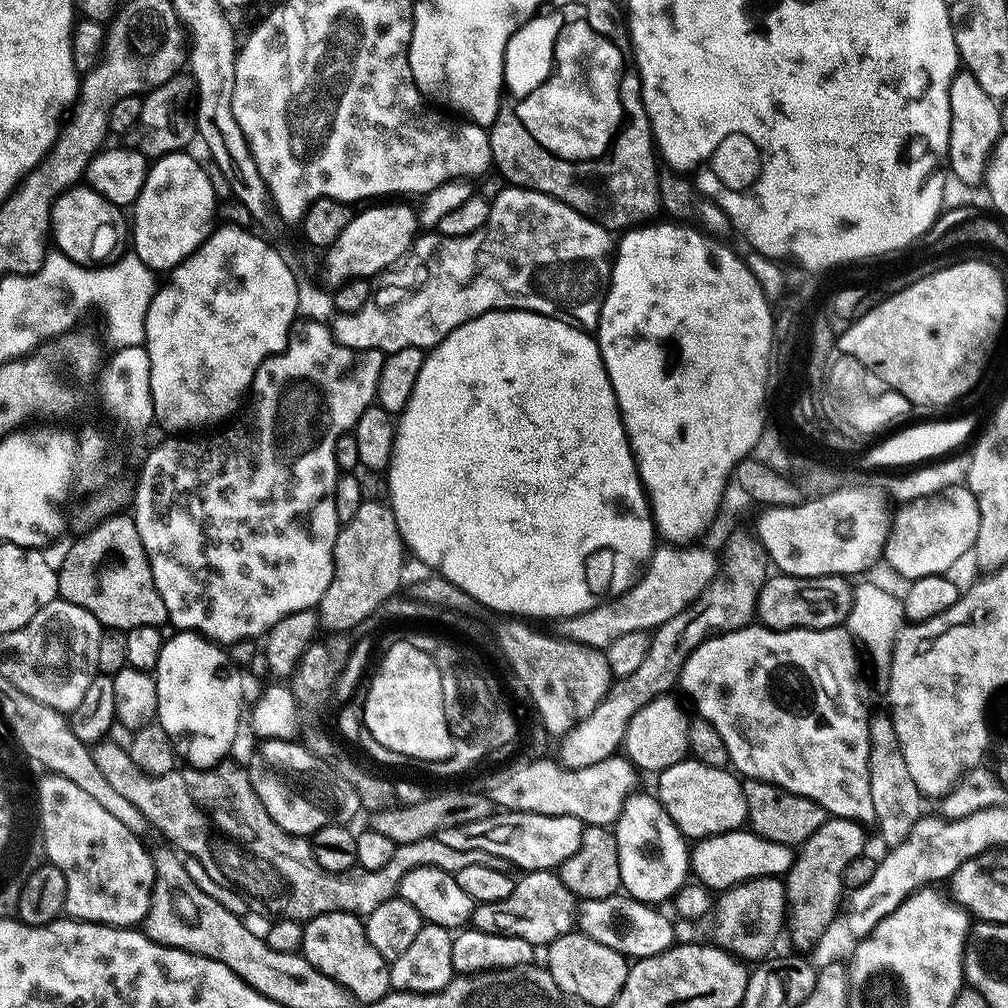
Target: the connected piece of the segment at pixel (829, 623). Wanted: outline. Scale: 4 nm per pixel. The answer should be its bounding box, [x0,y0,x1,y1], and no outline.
[756,575,854,632]

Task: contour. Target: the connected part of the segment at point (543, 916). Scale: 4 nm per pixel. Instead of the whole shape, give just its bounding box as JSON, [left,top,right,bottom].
[471,870,578,946]

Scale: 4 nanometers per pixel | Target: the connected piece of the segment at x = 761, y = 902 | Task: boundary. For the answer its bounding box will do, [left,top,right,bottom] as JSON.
[710,880,786,962]

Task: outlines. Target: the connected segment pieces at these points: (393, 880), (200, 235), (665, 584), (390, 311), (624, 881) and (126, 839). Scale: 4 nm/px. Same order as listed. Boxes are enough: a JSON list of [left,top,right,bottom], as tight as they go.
[[92,742,510,922],[130,150,218,274],[559,546,718,650],[330,186,614,354],[614,794,690,906],[35,774,154,928]]

